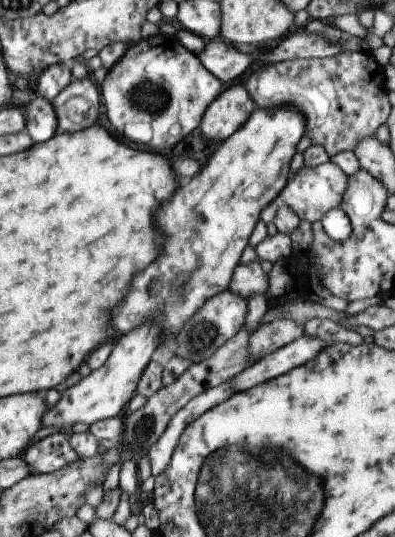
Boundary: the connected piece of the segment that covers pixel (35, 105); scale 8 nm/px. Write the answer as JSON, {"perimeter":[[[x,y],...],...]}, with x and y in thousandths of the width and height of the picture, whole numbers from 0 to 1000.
{"perimeter":[[[94,181],[78,188],[61,207],[63,240],[89,266],[122,263],[147,244],[147,218],[122,184]]]}

